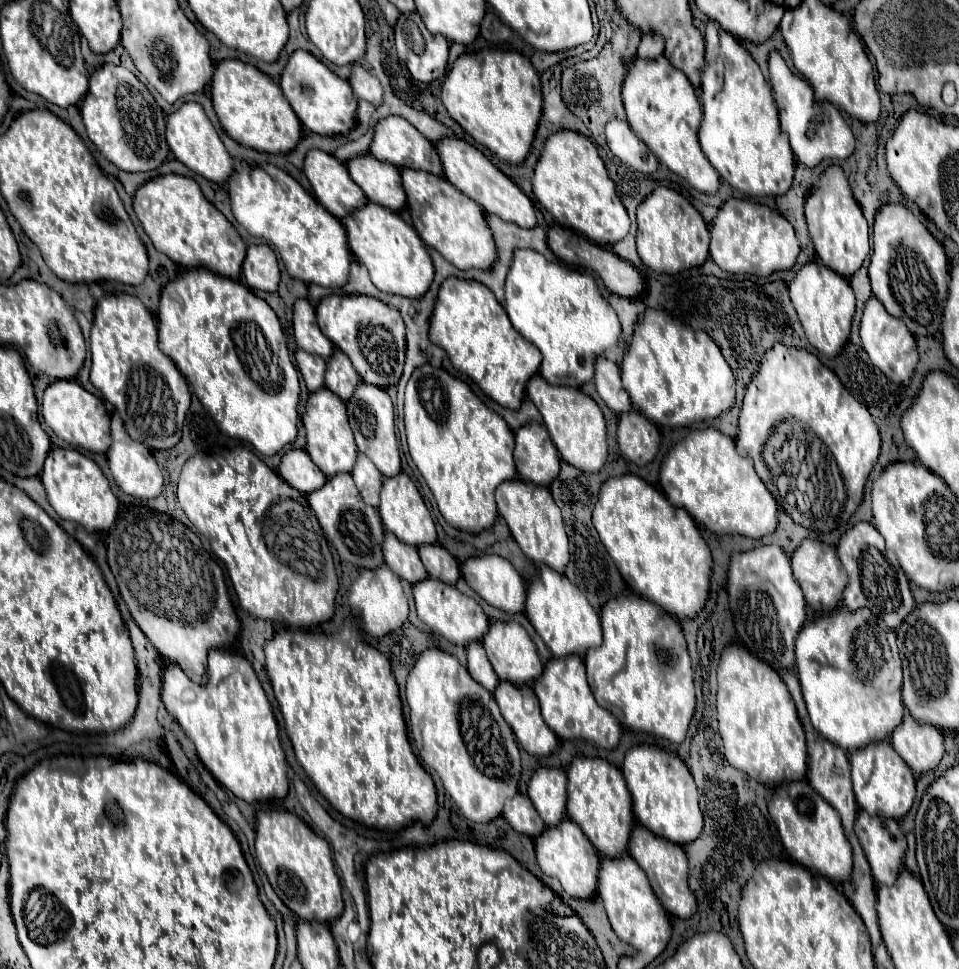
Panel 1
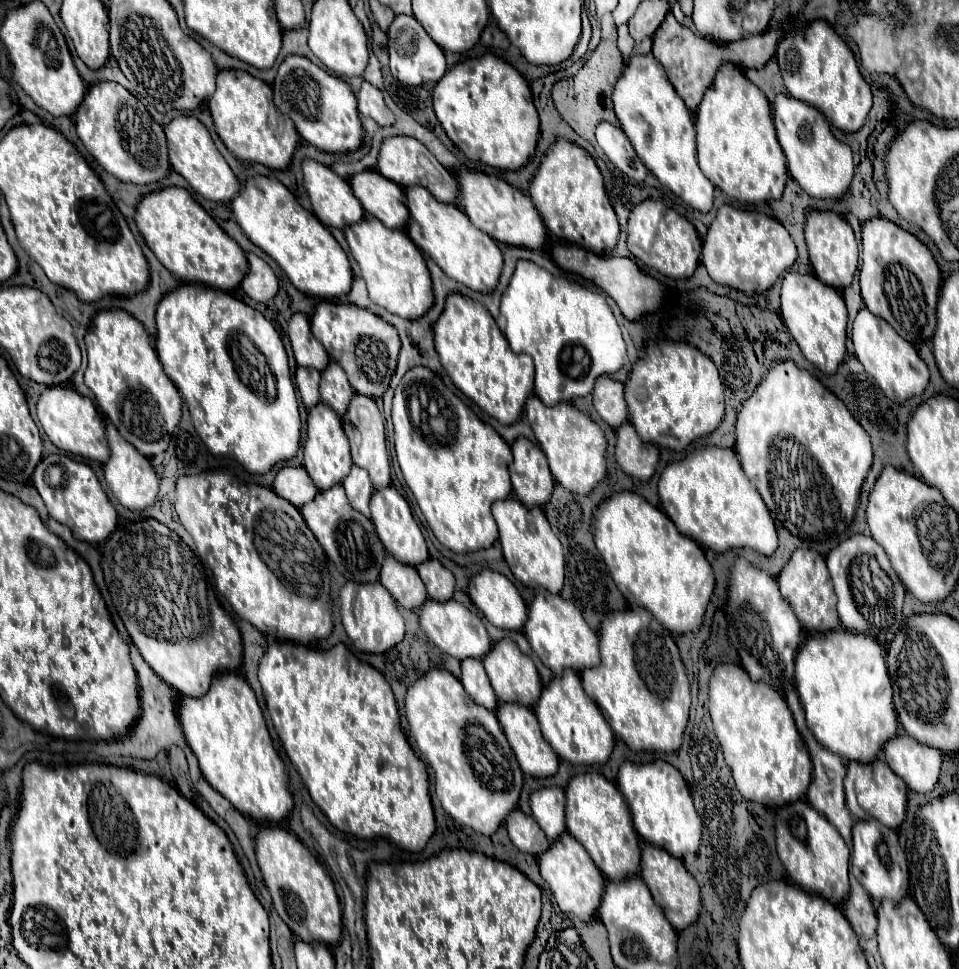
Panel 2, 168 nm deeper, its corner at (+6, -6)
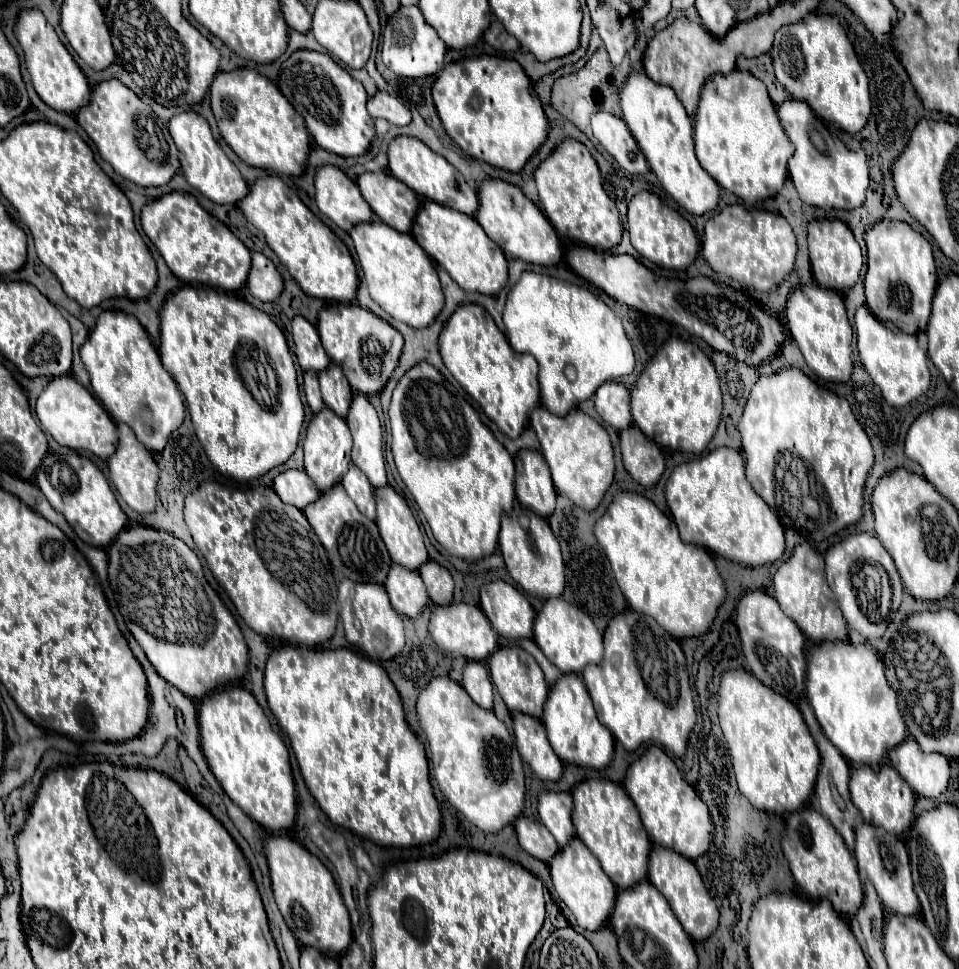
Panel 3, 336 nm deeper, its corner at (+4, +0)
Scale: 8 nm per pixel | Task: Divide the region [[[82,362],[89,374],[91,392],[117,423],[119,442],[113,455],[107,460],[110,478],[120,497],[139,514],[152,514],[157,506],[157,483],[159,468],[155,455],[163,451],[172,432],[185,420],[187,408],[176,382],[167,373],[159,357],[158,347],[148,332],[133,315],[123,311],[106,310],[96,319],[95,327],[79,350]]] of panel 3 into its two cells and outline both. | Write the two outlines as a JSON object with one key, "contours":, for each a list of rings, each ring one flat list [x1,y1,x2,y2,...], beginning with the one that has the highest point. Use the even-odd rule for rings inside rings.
{"contours":[[[103,311,97,317,95,327,90,331,79,352,89,374,90,390,97,401,105,407,112,420,117,424,128,425,142,446,154,455,163,451,170,435,179,429,188,412,185,408,185,399,176,387,175,380,162,365,156,343,151,340,138,319,123,311]],[[117,424,119,442,113,455,107,460,110,478,120,497,139,514,152,514,157,506,157,483,159,468,153,452,142,446,134,431,125,424]]]}

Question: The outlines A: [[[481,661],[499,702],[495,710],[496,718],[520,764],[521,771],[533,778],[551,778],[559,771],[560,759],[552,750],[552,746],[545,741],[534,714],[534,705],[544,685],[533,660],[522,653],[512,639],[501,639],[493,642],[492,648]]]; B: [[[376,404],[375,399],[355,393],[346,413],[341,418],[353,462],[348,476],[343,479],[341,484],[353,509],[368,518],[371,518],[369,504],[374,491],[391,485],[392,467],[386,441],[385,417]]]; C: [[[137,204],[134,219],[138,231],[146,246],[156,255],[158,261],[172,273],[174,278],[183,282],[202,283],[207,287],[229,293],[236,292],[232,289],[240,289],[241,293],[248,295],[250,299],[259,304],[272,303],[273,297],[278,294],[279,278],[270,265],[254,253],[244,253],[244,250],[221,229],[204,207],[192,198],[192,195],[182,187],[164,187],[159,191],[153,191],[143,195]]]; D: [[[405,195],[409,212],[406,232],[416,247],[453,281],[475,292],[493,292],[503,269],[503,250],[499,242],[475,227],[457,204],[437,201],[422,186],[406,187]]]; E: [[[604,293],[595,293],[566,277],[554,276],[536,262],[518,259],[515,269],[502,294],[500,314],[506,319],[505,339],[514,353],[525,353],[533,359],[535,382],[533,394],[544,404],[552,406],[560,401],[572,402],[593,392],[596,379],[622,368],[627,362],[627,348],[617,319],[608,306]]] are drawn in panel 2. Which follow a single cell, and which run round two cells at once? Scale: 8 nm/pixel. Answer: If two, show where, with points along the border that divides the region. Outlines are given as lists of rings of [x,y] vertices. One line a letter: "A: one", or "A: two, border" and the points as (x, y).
A: two, border (499, 702), (515, 702), (532, 708)
B: two, border (353, 464), (367, 472), (375, 489)
C: two, border (247, 254), (248, 267), (238, 284), (240, 288)
D: one
E: one

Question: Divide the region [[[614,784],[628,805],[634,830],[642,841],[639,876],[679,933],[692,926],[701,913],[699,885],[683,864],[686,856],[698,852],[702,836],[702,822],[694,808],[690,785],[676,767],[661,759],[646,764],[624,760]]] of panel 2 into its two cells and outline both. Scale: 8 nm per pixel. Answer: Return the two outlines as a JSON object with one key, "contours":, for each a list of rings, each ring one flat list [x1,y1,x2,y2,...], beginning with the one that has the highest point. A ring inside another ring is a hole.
{"contours":[[[661,759,646,764,624,760,614,784,628,805,634,830,642,842,665,849,681,859,698,852,702,822,694,808,690,785,676,767]],[[642,842,639,876,648,887,657,907,660,907,671,927,678,933,696,922,701,913,701,891,692,874,686,870,683,859,674,857,665,849]]]}

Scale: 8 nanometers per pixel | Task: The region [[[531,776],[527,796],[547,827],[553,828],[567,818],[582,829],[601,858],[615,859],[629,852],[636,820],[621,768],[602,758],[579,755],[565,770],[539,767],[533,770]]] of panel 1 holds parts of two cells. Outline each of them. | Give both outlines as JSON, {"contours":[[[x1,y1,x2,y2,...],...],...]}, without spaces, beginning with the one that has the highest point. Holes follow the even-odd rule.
{"contours":[[[583,755,571,760,567,773,567,819,582,829,601,858,615,859,629,852,629,841,636,824,630,791,621,768,602,758]],[[554,767,533,770,528,783,530,801,547,827,553,828,567,818,567,773]]]}

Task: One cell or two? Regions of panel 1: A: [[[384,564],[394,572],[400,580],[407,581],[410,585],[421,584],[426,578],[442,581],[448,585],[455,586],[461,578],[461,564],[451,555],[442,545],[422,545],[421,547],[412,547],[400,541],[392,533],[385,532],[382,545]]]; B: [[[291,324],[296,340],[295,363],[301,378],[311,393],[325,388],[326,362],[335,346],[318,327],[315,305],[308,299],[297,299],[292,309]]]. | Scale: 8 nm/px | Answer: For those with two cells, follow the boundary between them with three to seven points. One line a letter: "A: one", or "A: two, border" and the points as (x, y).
A: two, border (418, 548), (419, 559), (429, 577)
B: two, border (297, 348), (299, 347), (302, 350), (321, 356), (326, 360)

